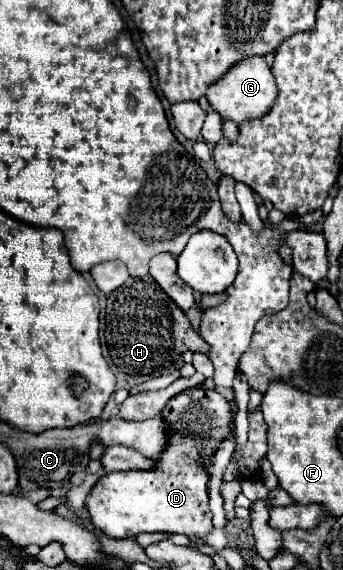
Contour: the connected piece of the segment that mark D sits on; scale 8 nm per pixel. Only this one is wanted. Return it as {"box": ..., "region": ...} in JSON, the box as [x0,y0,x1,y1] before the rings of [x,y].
{"box":[85,389,233,539],"region":[[[189,389],[177,395],[169,405],[163,409],[165,421],[171,425],[169,445],[165,447],[163,455],[159,457],[157,469],[151,471],[117,471],[103,475],[91,489],[85,499],[91,523],[111,539],[125,539],[135,537],[139,533],[183,533],[187,537],[205,537],[211,529],[211,511],[207,501],[207,475],[201,467],[201,459],[205,455],[213,455],[221,441],[229,435],[229,425],[233,423],[233,409],[231,403],[219,395],[217,391],[209,389]]]}

